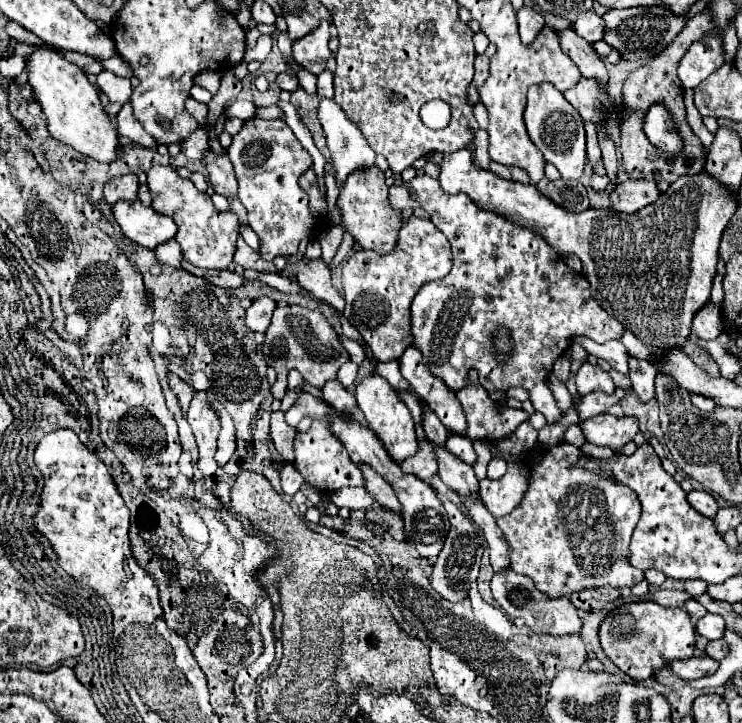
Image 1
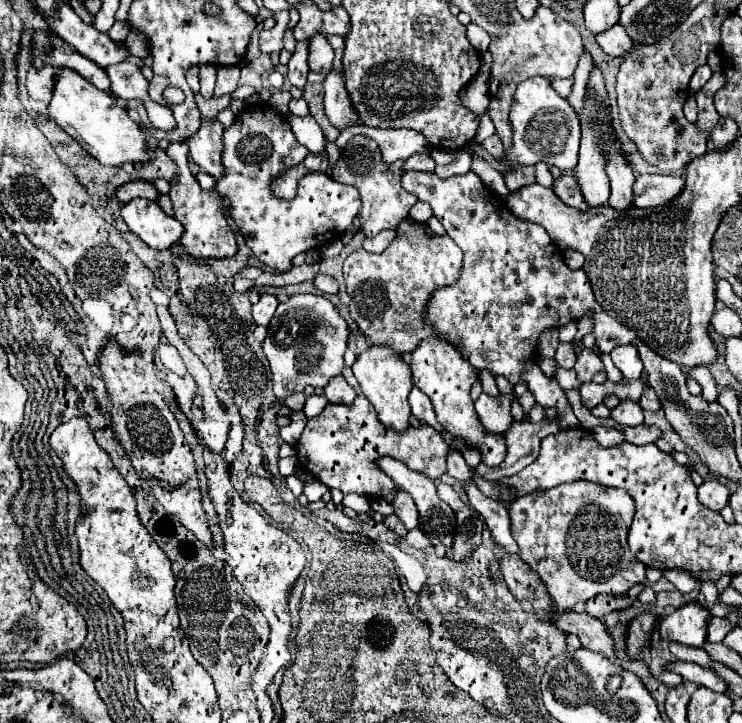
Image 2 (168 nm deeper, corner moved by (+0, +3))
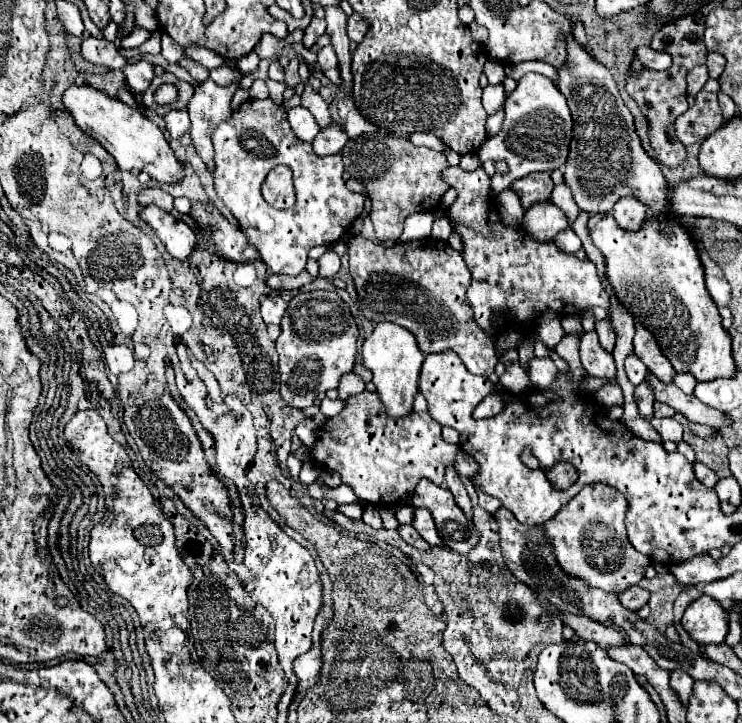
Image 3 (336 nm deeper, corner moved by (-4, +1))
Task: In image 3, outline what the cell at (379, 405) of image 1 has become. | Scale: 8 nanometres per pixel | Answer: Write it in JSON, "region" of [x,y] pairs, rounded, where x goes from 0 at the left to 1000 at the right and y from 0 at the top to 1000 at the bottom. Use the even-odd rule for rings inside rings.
{"region":[[[530,447],[505,450],[505,458],[489,474],[487,491],[489,491],[489,505],[503,516],[503,533],[508,538],[508,546],[516,557],[522,577],[524,580],[546,577],[557,566],[557,555],[565,541],[565,513],[573,497],[573,491],[565,485],[559,474],[557,461]]]}

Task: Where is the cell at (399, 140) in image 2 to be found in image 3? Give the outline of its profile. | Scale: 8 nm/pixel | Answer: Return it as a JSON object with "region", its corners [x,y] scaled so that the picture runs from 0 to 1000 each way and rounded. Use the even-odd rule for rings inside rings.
{"region":[[[554,184],[549,192],[562,203],[575,203],[575,206],[584,206],[584,209],[600,209],[600,201],[584,184]]]}

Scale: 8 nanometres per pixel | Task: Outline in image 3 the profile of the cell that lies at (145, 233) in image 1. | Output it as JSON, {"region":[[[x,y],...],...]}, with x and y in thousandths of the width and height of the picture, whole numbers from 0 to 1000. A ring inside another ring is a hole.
{"region":[[[198,284],[190,289],[190,303],[206,314],[212,328],[220,333],[222,344],[230,350],[230,355],[247,361],[263,344],[263,320],[230,295],[217,292],[209,284]]]}

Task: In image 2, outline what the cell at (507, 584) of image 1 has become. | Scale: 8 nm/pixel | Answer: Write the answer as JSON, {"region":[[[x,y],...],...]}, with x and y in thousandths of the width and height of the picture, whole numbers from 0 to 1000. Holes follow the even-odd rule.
{"region":[[[756,845],[751,853],[745,853],[748,864],[761,876],[775,876],[783,884],[786,895],[794,895],[796,900],[813,903],[815,909],[832,914],[826,878],[818,873],[815,862],[794,853],[791,848],[775,848],[775,845]]]}

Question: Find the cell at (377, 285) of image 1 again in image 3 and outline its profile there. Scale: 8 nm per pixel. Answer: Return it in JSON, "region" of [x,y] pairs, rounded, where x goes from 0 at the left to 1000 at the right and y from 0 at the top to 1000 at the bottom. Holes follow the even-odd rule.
{"region":[[[476,328],[470,333],[470,367],[484,408],[481,419],[500,447],[524,444],[546,452],[559,463],[570,488],[611,483],[632,516],[659,521],[667,513],[664,469],[637,444],[637,430],[627,422],[632,372],[621,350],[602,333],[573,328],[522,344],[513,336]]]}

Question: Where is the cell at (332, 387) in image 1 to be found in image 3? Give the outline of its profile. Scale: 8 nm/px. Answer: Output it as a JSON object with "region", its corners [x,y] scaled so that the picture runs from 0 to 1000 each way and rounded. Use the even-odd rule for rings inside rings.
{"region":[[[468,516],[468,519],[460,521],[457,535],[454,535],[454,544],[457,544],[460,555],[465,555],[476,546],[484,546],[487,541],[492,541],[492,530],[487,527],[487,521],[481,521],[478,516]]]}

